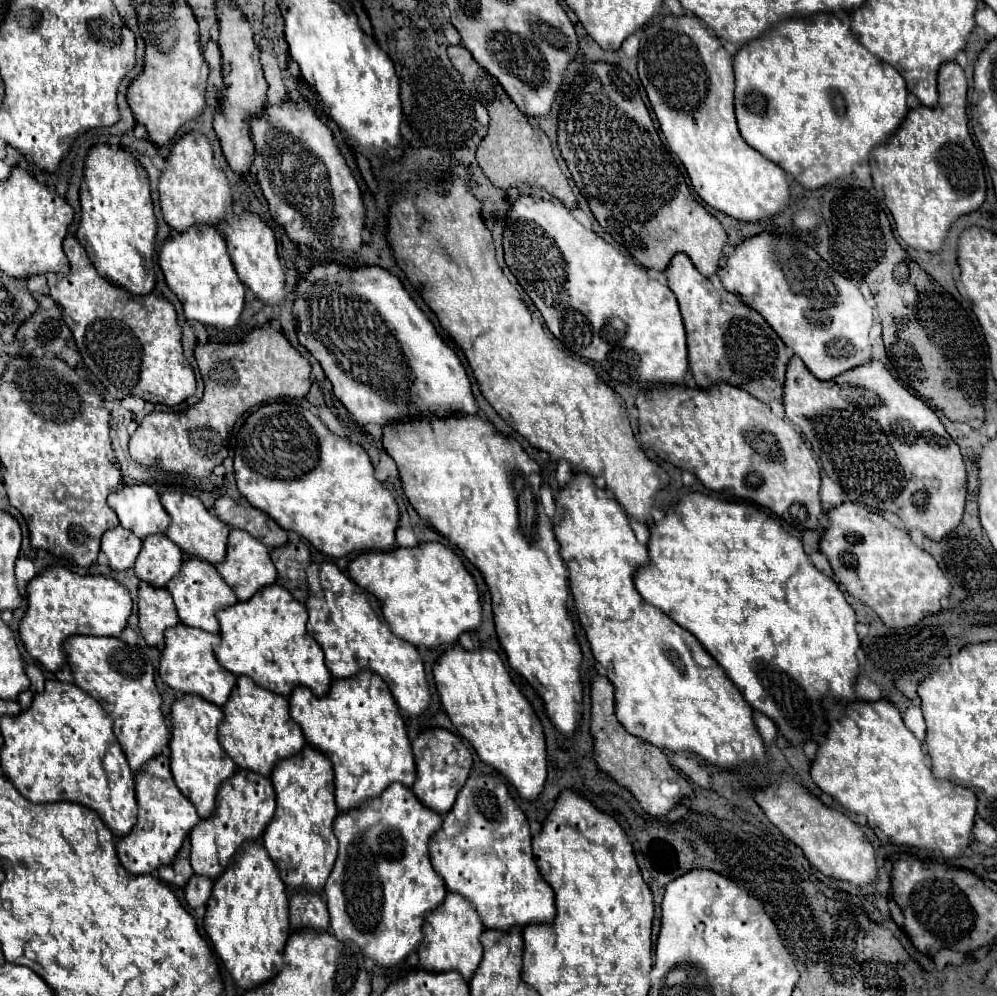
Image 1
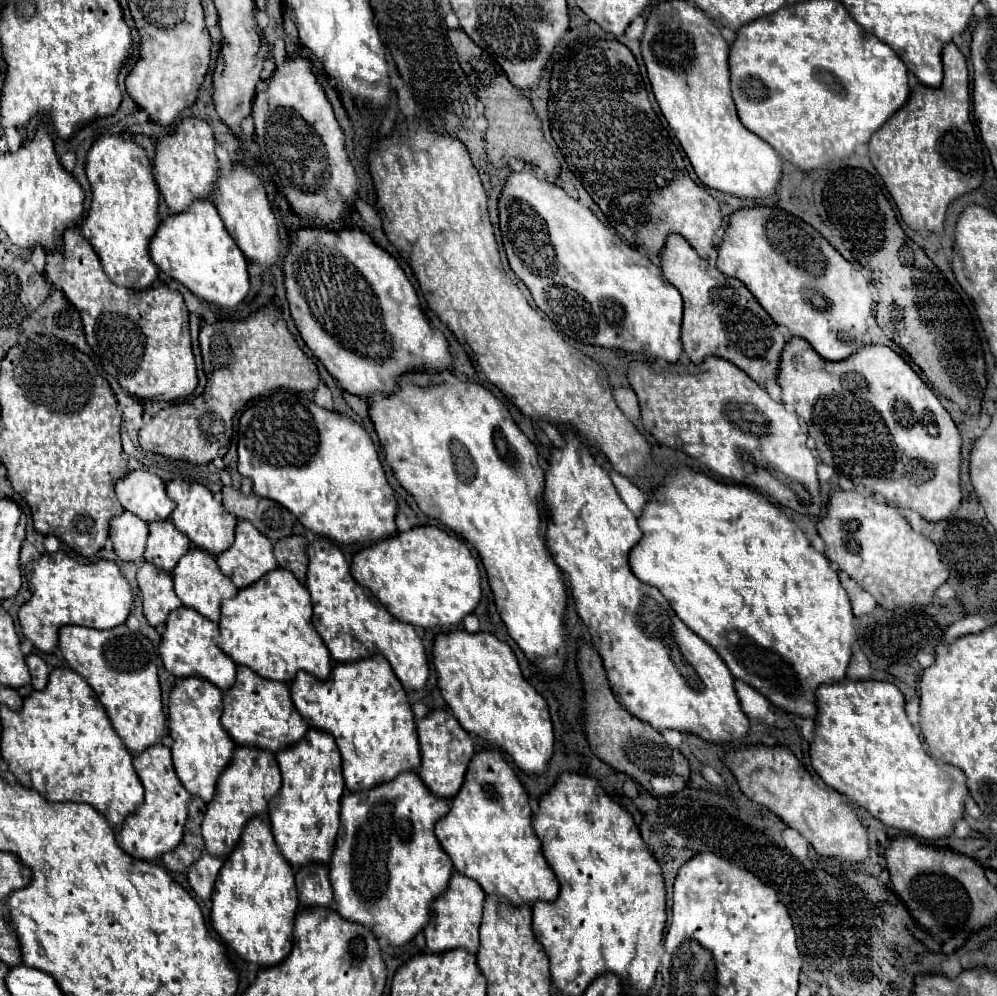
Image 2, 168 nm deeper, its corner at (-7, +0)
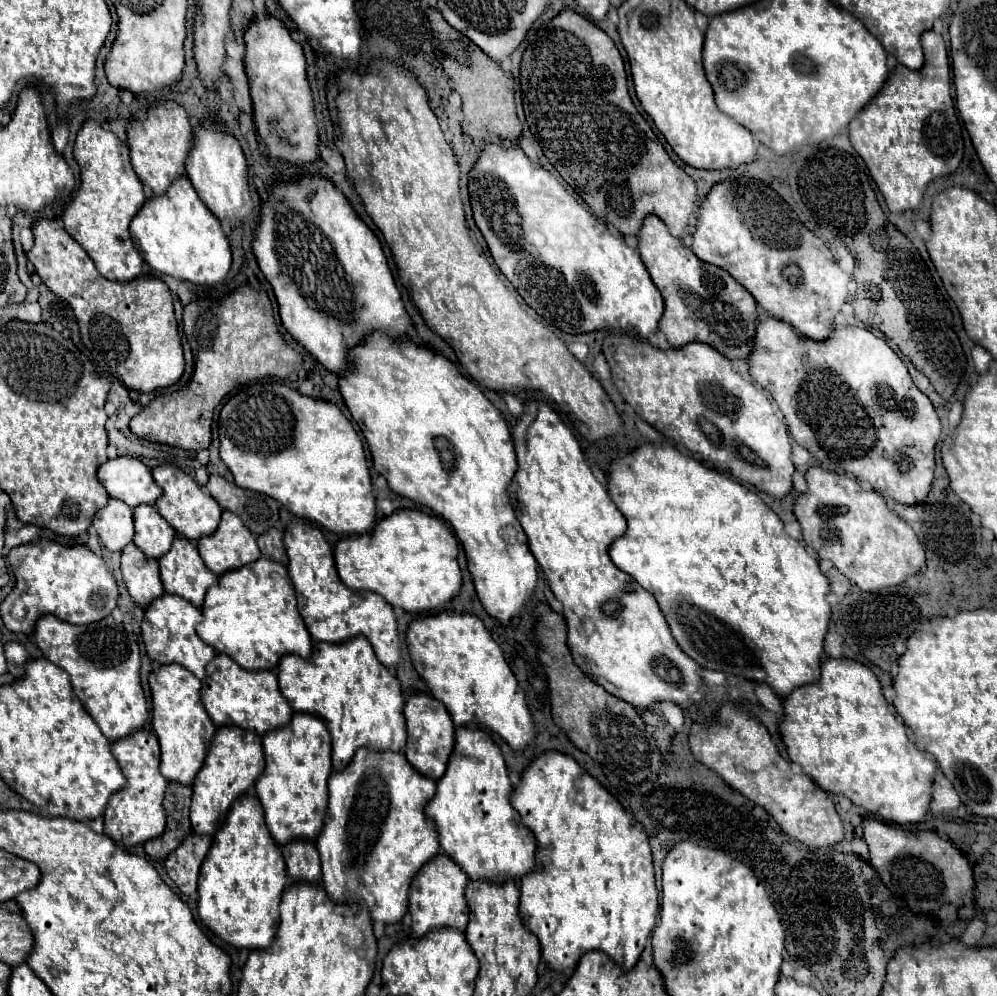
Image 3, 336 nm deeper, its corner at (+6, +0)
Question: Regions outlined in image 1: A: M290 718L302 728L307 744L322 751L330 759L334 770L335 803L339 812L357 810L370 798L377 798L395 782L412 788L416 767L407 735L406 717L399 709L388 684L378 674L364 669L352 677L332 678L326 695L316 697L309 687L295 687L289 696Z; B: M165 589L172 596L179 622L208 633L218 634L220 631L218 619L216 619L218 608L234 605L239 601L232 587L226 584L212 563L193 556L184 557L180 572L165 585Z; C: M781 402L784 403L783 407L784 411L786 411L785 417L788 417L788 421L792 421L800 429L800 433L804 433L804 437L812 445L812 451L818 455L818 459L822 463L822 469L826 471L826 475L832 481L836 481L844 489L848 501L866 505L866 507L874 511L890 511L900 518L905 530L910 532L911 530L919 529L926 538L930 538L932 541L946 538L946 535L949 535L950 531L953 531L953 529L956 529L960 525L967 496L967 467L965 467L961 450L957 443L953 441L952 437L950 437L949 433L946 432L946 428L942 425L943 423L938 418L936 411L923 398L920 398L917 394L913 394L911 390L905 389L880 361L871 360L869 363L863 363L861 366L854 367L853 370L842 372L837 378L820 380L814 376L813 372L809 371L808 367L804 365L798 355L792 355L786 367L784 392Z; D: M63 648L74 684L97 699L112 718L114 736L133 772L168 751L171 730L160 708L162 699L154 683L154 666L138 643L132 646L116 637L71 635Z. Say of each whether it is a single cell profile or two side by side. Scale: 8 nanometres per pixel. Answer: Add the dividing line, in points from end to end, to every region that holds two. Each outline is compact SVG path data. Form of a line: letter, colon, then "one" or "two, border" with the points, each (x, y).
A: one
B: one
C: one
D: one

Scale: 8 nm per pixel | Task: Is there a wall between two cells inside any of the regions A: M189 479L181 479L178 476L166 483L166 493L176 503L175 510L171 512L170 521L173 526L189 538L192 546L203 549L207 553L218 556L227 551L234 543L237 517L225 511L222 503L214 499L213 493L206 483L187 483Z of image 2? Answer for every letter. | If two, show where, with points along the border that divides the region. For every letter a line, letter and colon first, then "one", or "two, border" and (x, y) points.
A: one

